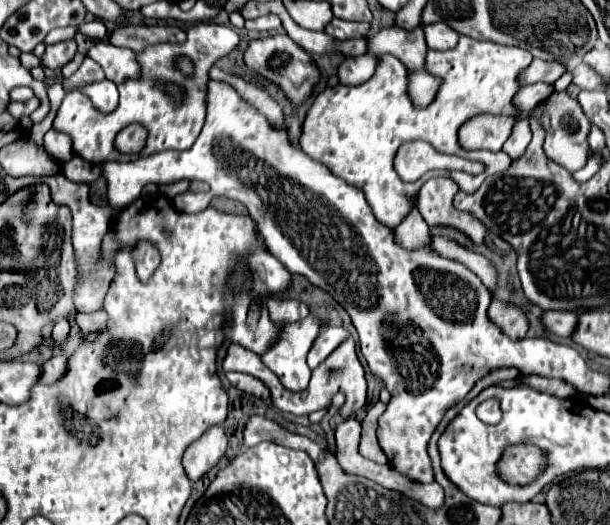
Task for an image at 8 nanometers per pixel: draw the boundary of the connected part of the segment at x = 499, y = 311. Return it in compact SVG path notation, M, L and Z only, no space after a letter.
M491 301L489 305L489 321L495 323L509 339L519 341L527 333L527 319L525 313L513 305L501 303L501 301Z

